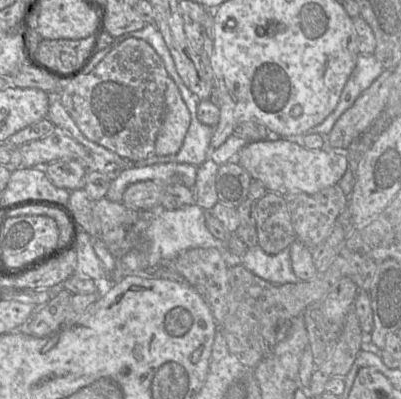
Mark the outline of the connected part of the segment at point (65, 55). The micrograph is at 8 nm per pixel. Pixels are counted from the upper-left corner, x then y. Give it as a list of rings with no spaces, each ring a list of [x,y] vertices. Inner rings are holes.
[[[93,35],[78,39],[43,39],[34,45],[37,59],[52,69],[66,73],[77,68],[87,55]]]

